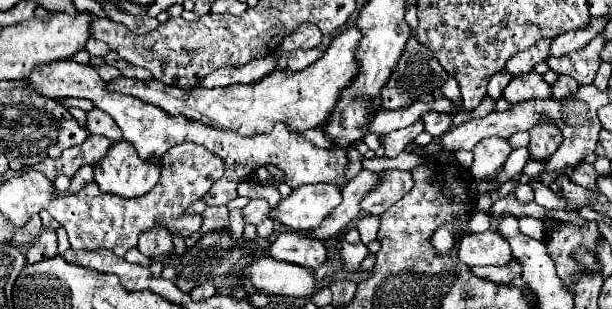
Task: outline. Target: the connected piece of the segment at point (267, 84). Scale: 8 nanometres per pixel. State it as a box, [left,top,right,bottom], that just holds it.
[106,26,360,136]

